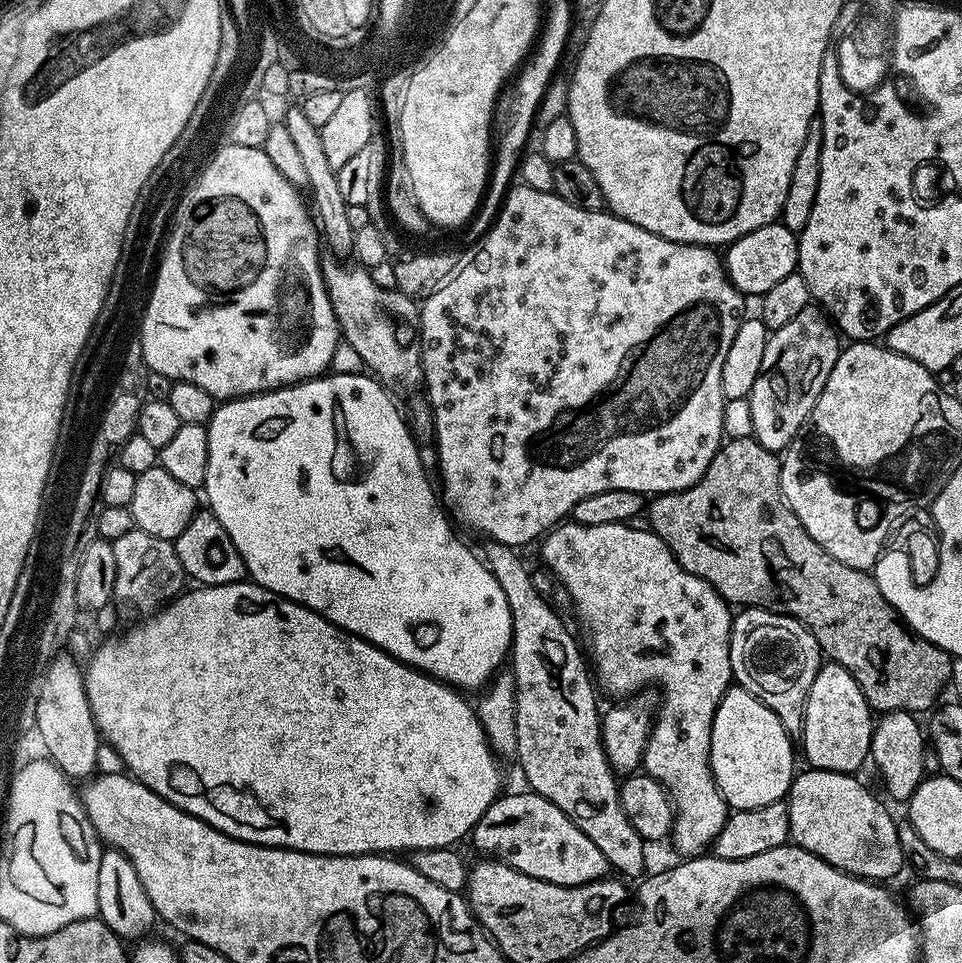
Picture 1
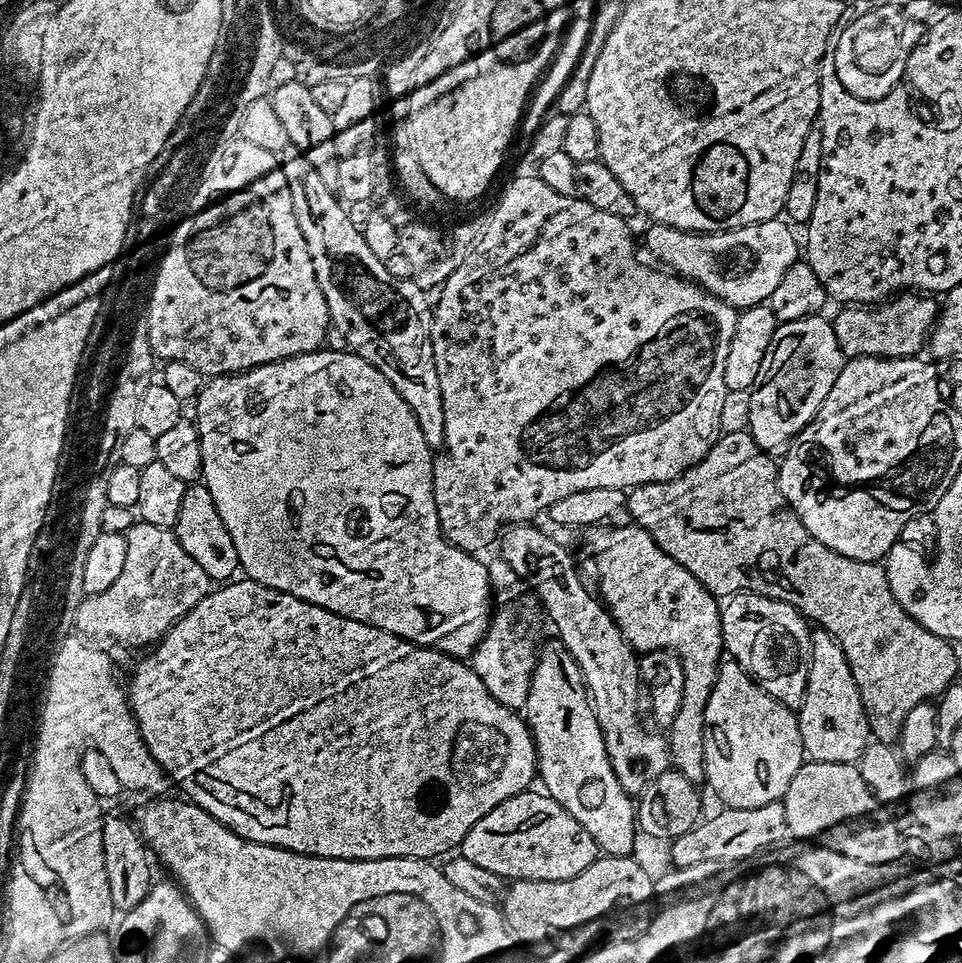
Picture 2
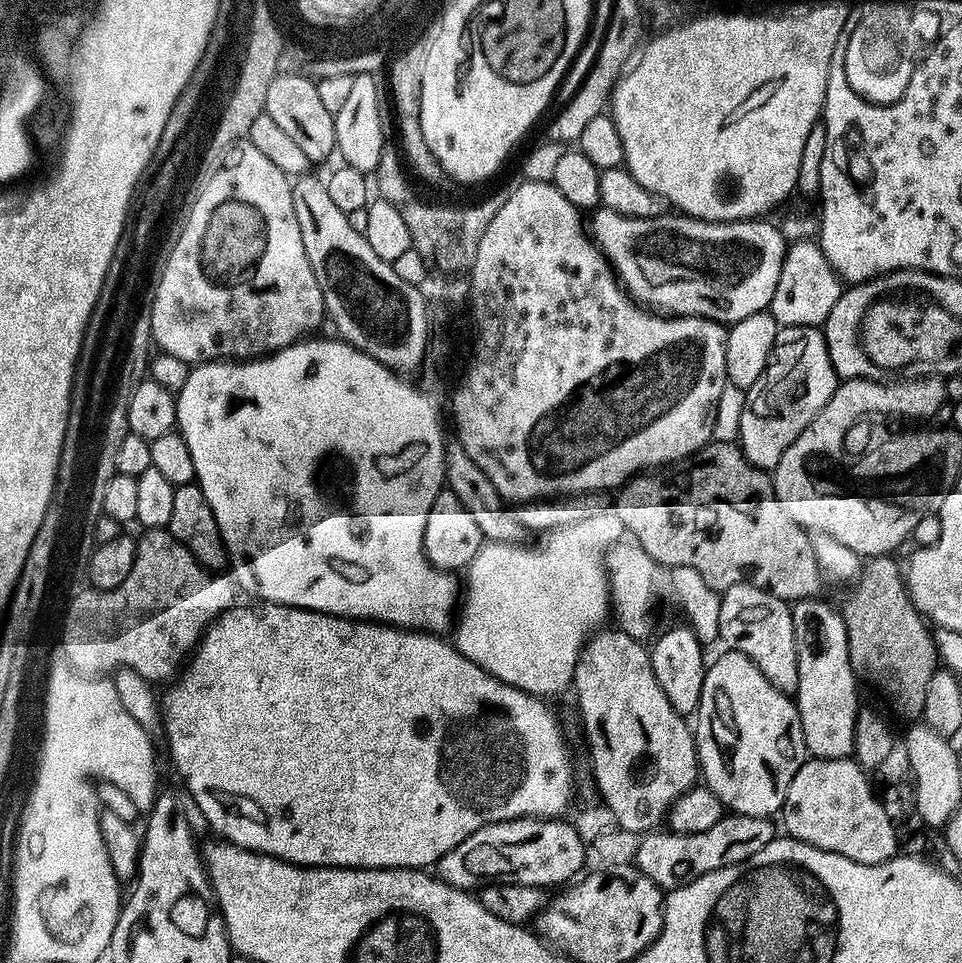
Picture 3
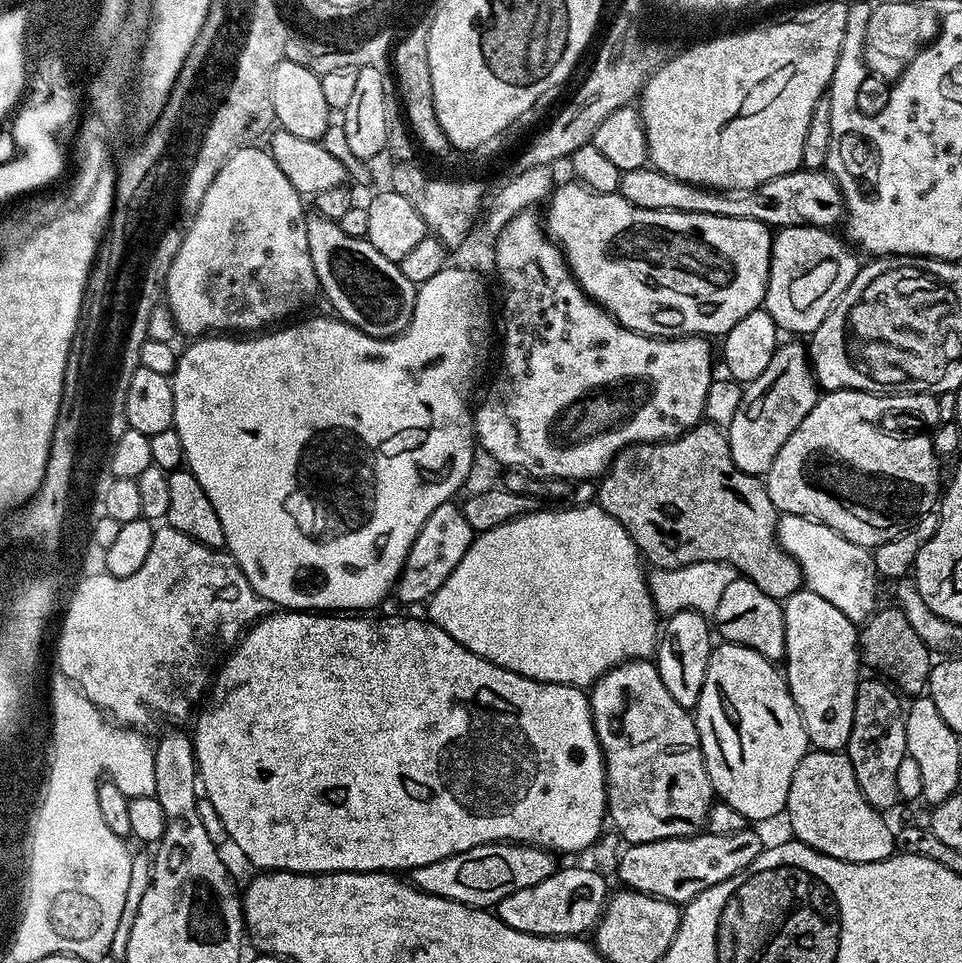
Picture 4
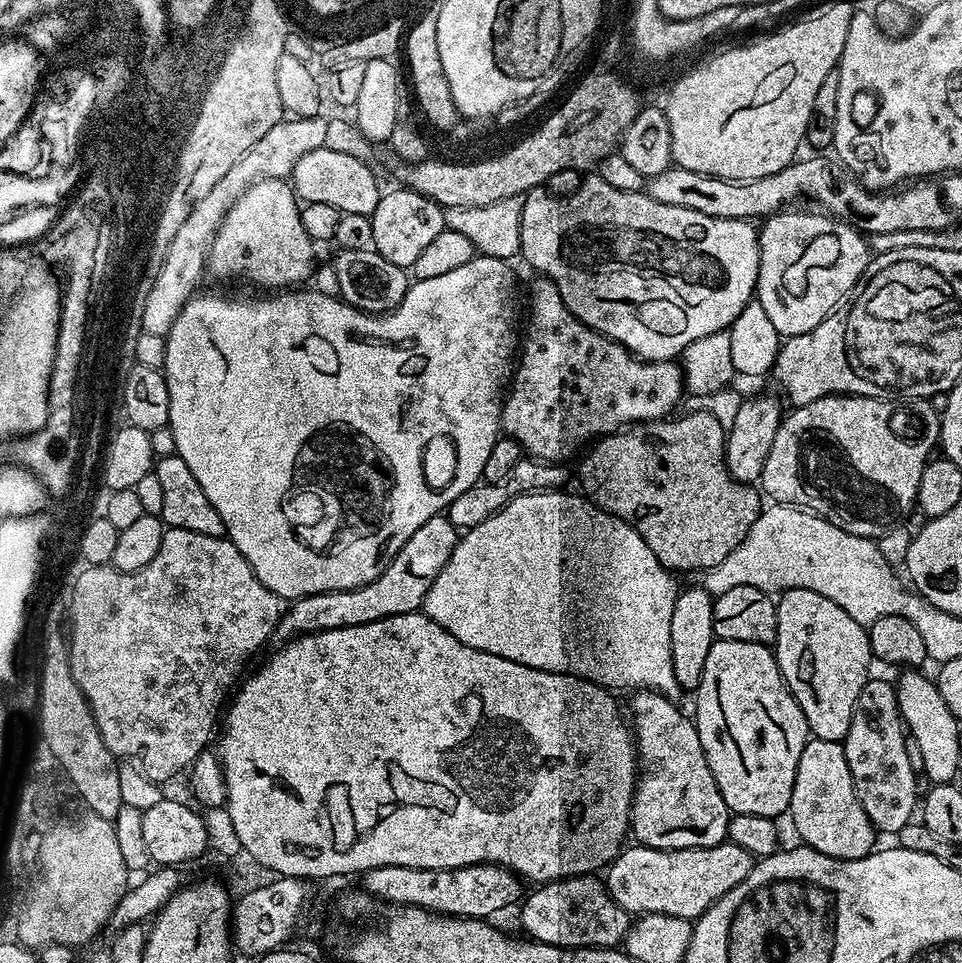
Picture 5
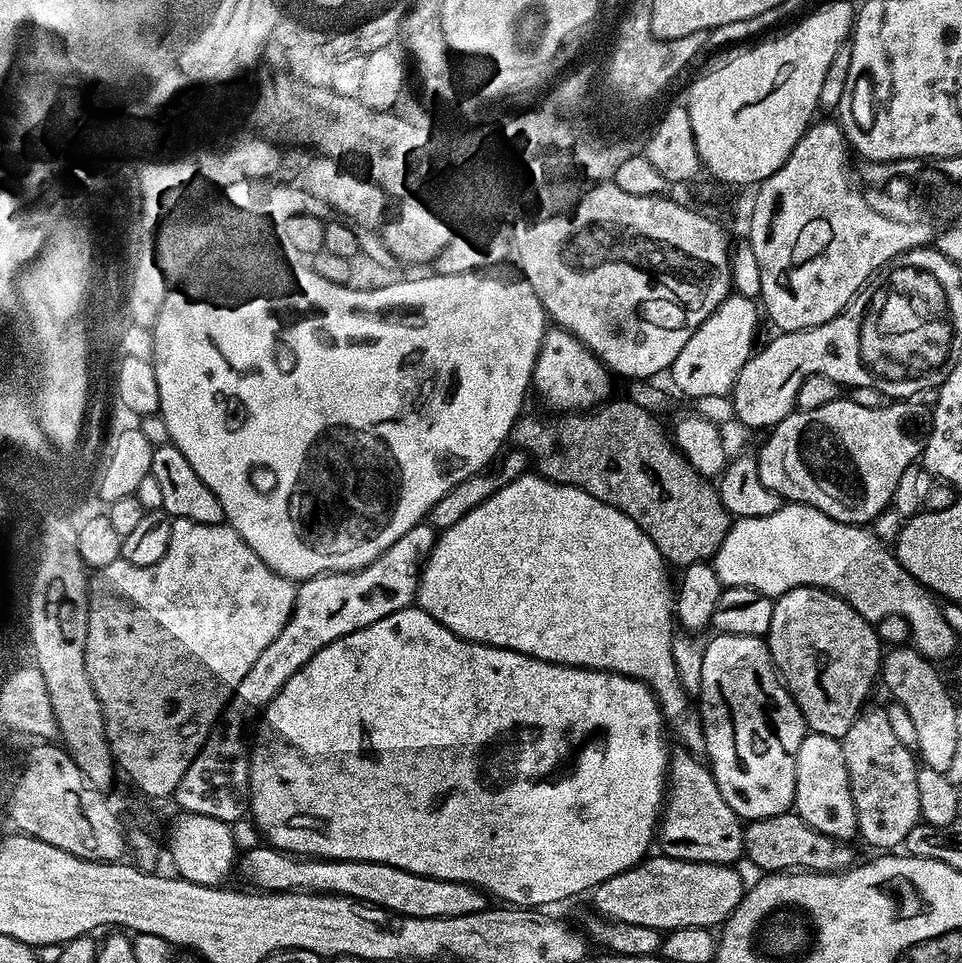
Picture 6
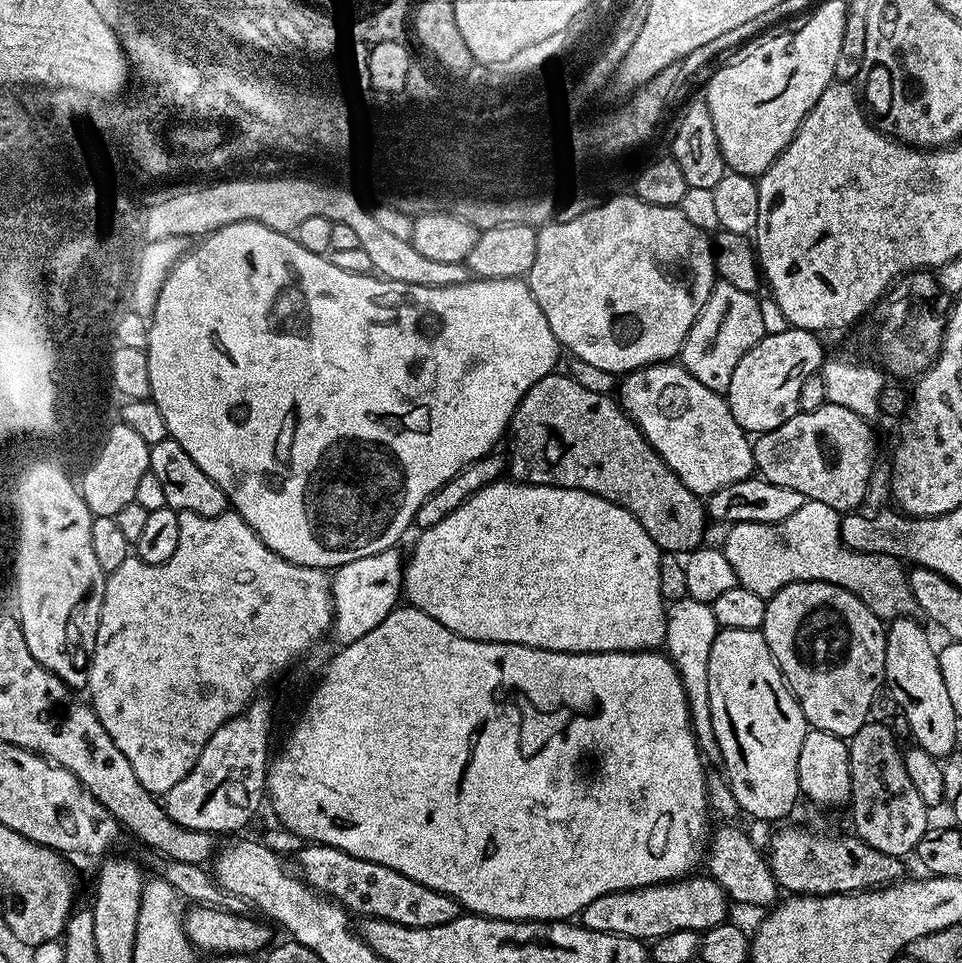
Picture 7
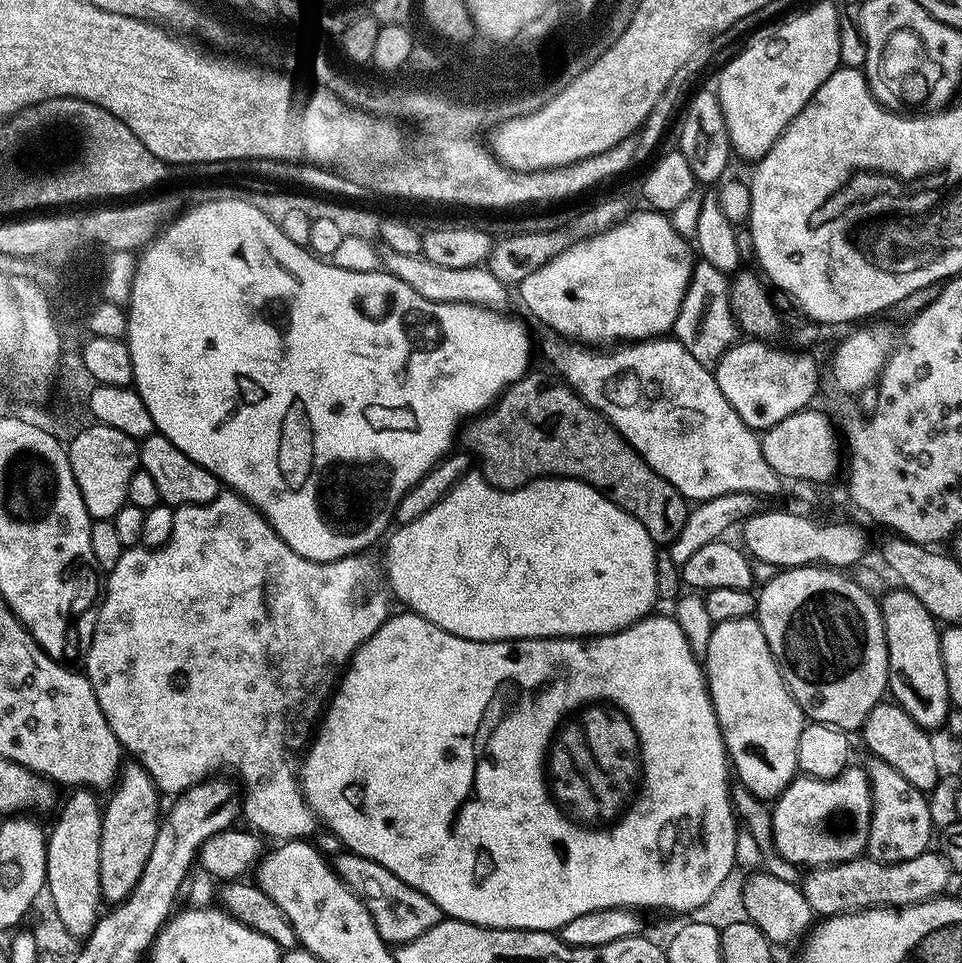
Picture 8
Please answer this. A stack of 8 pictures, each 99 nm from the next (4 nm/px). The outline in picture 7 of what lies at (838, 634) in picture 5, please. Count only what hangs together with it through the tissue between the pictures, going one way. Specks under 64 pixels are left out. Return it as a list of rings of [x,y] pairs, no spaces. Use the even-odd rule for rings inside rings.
[[[803,580],[788,584],[778,590],[766,603],[764,619],[764,643],[770,646],[770,654],[780,667],[780,675],[788,684],[789,692],[796,695],[798,707],[805,721],[817,732],[829,732],[849,738],[860,730],[873,715],[872,703],[882,692],[886,681],[886,631],[885,621],[862,602],[850,590],[821,580]]]

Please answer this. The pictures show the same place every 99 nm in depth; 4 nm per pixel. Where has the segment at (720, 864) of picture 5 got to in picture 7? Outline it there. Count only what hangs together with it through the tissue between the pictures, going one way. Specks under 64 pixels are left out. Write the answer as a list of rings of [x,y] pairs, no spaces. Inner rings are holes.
[[[689,874],[678,880],[667,880],[664,884],[651,884],[594,898],[590,906],[578,913],[579,923],[590,930],[622,934],[645,942],[655,941],[656,937],[674,930],[694,930],[703,934],[729,919],[730,897],[711,875],[696,875]]]

